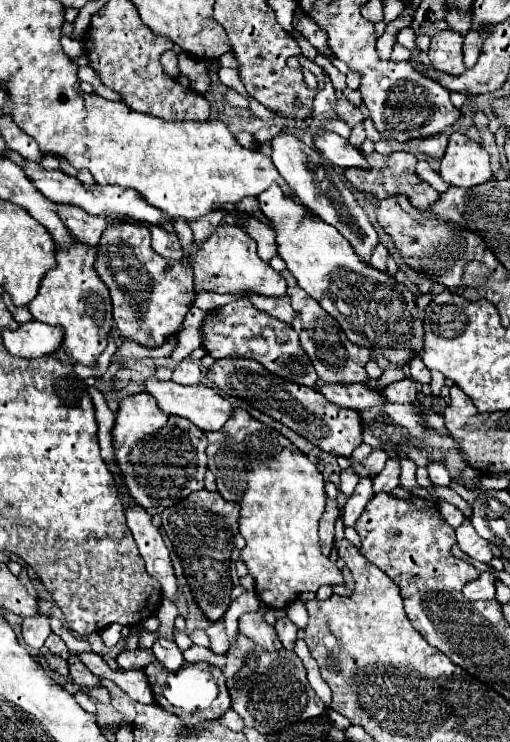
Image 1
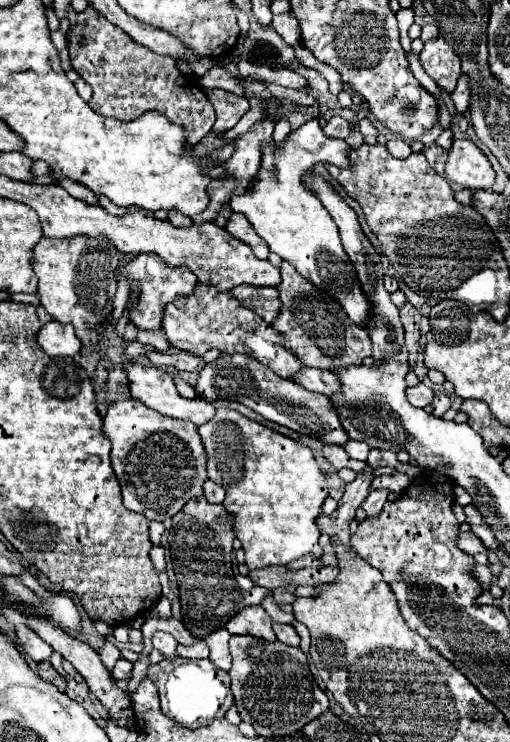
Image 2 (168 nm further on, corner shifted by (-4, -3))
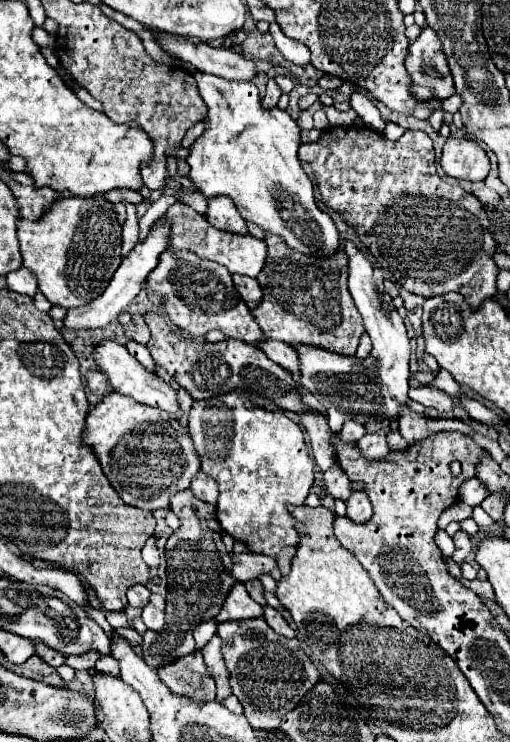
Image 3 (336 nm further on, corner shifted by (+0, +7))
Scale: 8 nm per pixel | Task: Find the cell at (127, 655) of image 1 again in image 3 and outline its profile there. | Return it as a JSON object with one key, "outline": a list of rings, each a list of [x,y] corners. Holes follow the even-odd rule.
{"outline":[[[104,655],[104,657],[100,657],[100,659],[96,661],[94,669],[102,671],[102,673],[112,673],[112,675],[116,675],[116,677],[120,675],[120,665],[118,665],[118,661],[116,661],[112,655]]]}

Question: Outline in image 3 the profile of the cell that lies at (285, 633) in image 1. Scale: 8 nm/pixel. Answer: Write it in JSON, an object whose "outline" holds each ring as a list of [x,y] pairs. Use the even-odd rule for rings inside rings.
{"outline":[[[264,607],[264,619],[266,619],[266,623],[276,631],[276,633],[280,633],[280,635],[284,635],[284,637],[288,637],[288,639],[292,639],[294,637],[294,629],[288,625],[288,621],[276,611],[276,609],[272,609],[272,607]]]}

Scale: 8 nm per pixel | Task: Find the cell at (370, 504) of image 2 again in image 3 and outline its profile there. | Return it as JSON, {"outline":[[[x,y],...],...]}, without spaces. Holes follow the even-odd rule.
{"outline":[[[354,491],[352,497],[346,501],[346,509],[348,509],[346,517],[350,517],[352,521],[358,521],[358,523],[364,523],[372,517],[372,505],[364,491]]]}

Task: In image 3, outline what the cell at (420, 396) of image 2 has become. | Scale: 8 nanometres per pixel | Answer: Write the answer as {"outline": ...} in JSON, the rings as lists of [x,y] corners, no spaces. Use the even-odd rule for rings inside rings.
{"outline":[[[420,385],[412,387],[408,391],[408,397],[422,403],[424,407],[436,407],[438,411],[452,411],[452,399],[444,391],[432,387],[432,385]]]}

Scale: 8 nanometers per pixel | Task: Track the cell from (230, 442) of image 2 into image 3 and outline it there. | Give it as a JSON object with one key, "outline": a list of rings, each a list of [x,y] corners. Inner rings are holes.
{"outline":[[[226,393],[212,399],[194,401],[188,419],[188,431],[202,461],[202,471],[208,473],[220,487],[216,503],[216,519],[220,527],[234,539],[246,543],[254,553],[276,555],[284,547],[296,547],[306,527],[296,521],[288,505],[304,505],[314,485],[314,461],[304,443],[302,429],[284,413],[270,413],[254,405],[244,393]]]}

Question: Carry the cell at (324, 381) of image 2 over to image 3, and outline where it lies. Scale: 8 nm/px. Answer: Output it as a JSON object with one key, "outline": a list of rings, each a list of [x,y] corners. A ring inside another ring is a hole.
{"outline":[[[272,339],[264,341],[264,345],[258,345],[258,347],[268,355],[268,359],[272,359],[280,367],[288,369],[294,377],[300,375],[300,357],[294,347],[284,345],[282,341],[272,341]]]}

